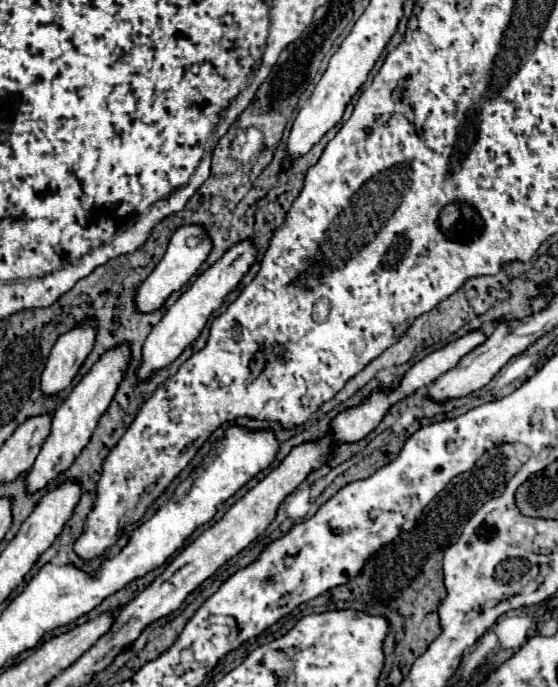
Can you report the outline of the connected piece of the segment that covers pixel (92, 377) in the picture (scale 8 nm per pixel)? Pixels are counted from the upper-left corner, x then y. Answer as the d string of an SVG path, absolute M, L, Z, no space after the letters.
M123 342L117 344L117 348L111 348L109 352L105 352L95 364L93 368L81 378L81 382L73 388L73 392L69 394L69 398L63 402L61 408L57 408L57 412L53 414L53 424L51 424L51 434L45 440L31 472L27 474L27 490L35 492L39 488L43 488L49 480L53 480L55 476L59 476L63 470L69 468L69 464L73 464L73 460L79 456L79 452L85 448L85 444L89 442L89 436L93 434L97 420L101 418L101 414L107 410L107 406L111 404L127 368L131 362L131 344Z

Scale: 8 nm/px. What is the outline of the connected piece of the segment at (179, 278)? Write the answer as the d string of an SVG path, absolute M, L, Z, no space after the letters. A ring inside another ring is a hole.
M187 224L177 228L177 232L171 236L169 240L169 248L163 256L163 260L157 264L157 268L149 274L149 278L145 280L145 284L141 284L139 294L137 294L137 310L139 312L153 312L157 308L163 306L163 302L181 286L185 286L189 282L189 278L201 268L201 264L207 260L209 252L211 252L213 244L207 232L203 232L203 226L199 224ZM189 236L201 238L197 244L189 244Z

